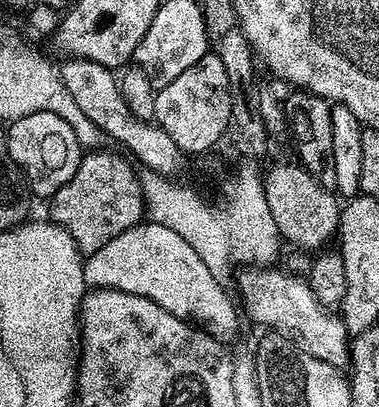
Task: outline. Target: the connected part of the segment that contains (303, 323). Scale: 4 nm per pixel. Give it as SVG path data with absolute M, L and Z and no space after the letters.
M246 268L238 278L240 296L247 316L254 322L276 330L295 348L311 354L333 368L342 370L352 358L350 336L341 317L322 307L303 277L296 277L277 268Z

